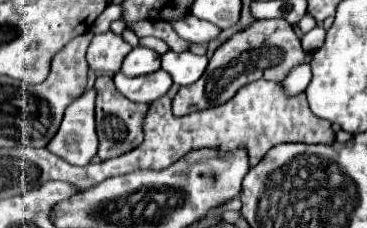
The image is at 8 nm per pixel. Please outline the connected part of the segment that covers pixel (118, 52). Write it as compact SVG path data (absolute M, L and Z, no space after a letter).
M112 31L94 35L86 61L88 67L96 73L118 73L124 57L132 51L132 47L122 39L122 35L116 35Z

